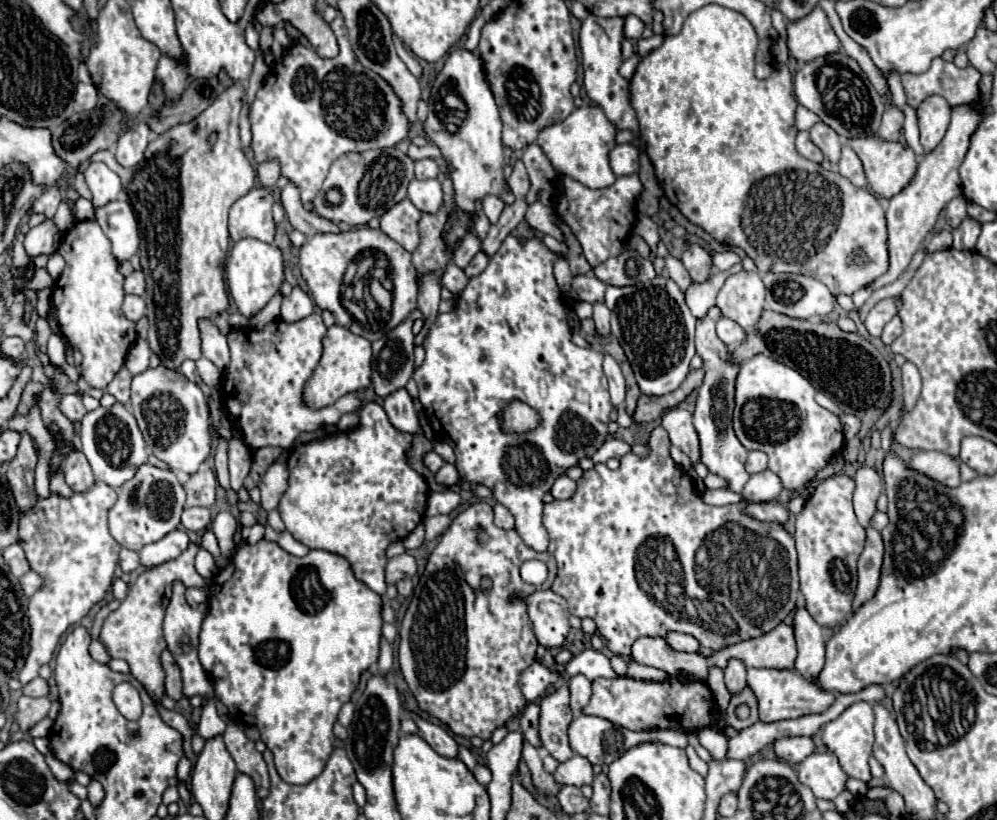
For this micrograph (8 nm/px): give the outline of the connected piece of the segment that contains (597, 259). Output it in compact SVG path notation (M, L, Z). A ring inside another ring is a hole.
M638 174L620 176L610 188L600 188L600 190L586 188L584 184L570 180L570 176L560 176L560 180L556 182L554 202L560 202L554 206L556 214L570 226L592 268L596 268L610 256L618 256L618 252L624 250L624 242L636 224L634 200L640 196L640 192L642 192L642 182Z

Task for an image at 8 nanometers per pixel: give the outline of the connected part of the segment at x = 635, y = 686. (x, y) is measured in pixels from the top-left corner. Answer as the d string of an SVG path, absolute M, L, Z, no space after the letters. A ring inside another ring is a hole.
M618 676L614 680L598 678L592 682L592 698L588 706L582 710L584 714L606 718L614 724L620 724L628 730L642 732L642 730L680 730L680 732L698 732L706 726L712 726L716 730L724 730L726 726L732 726L734 730L744 730L758 722L758 702L754 700L754 692L750 692L750 686L746 686L742 692L734 694L730 698L730 704L724 712L716 710L716 700L712 696L712 690L702 680L690 680L688 676L668 676L664 682L650 682L650 680L634 680L628 676ZM738 704L750 706L750 716L746 720L736 718L734 708Z

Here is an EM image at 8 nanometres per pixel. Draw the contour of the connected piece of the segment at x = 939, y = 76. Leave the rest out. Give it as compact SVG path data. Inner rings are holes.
M936 58L924 74L902 74L902 84L908 96L908 104L918 108L918 104L930 96L940 94L948 100L950 106L960 106L974 102L978 92L981 74L974 68L958 68L954 62L944 62Z

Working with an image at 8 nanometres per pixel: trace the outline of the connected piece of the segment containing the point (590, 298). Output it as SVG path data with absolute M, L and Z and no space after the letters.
M580 274L572 278L572 288L576 290L576 294L584 300L584 302L602 302L604 300L604 290L606 284L600 282L598 278L590 276L590 274Z

